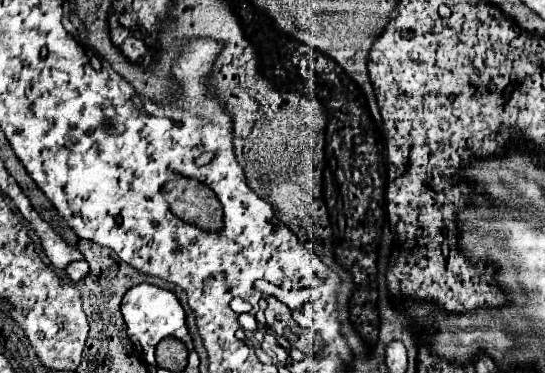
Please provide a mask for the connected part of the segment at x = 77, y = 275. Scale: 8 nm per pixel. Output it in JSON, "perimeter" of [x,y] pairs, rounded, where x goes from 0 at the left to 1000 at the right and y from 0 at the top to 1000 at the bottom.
{"perimeter":[[[150,697],[150,702],[132,702],[125,718],[121,718],[121,735],[128,751],[136,756],[150,756],[161,735],[165,735],[165,718],[161,718],[161,702]]]}

